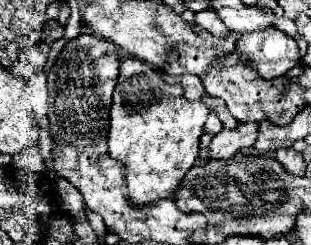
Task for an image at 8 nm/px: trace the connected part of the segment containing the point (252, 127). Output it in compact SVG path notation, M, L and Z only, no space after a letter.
M240 122L232 130L218 132L210 142L210 158L230 158L258 138L258 122Z

